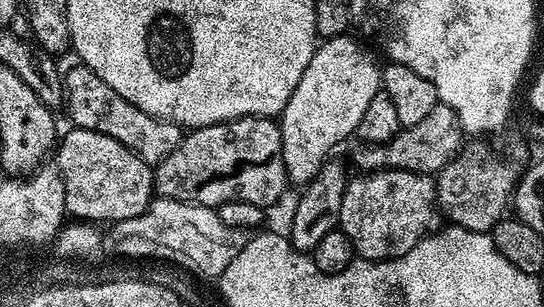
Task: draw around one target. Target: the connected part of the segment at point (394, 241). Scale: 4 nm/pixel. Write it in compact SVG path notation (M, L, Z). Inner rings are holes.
M377 169L375 171L365 172L364 177L353 176L346 187L346 195L342 195L342 211L340 212L339 228L347 235L352 244L355 256L365 261L390 261L393 257L401 257L406 255L406 251L410 251L410 247L414 247L424 236L433 228L432 220L438 217L438 208L436 201L436 182L431 176L422 173L411 173L410 171L402 171L401 169Z

